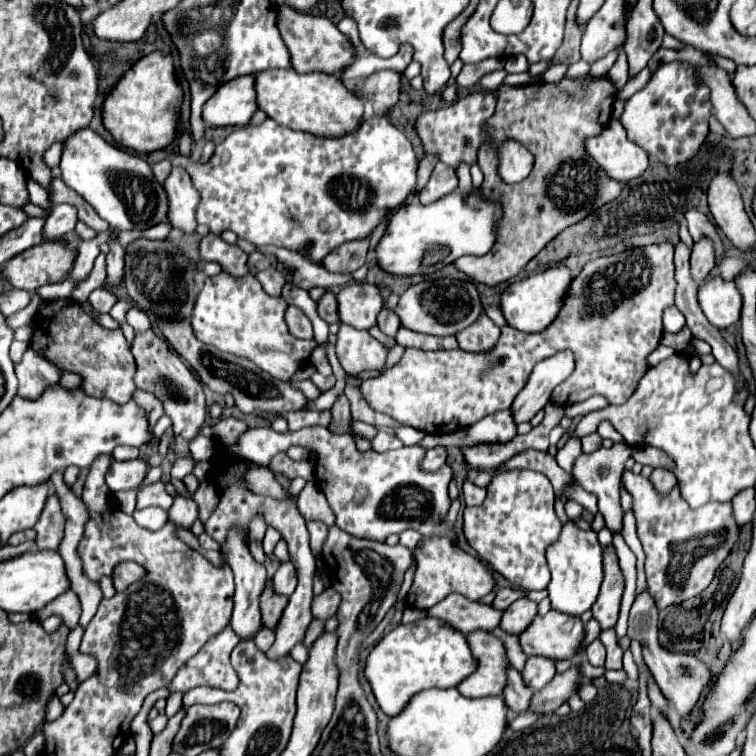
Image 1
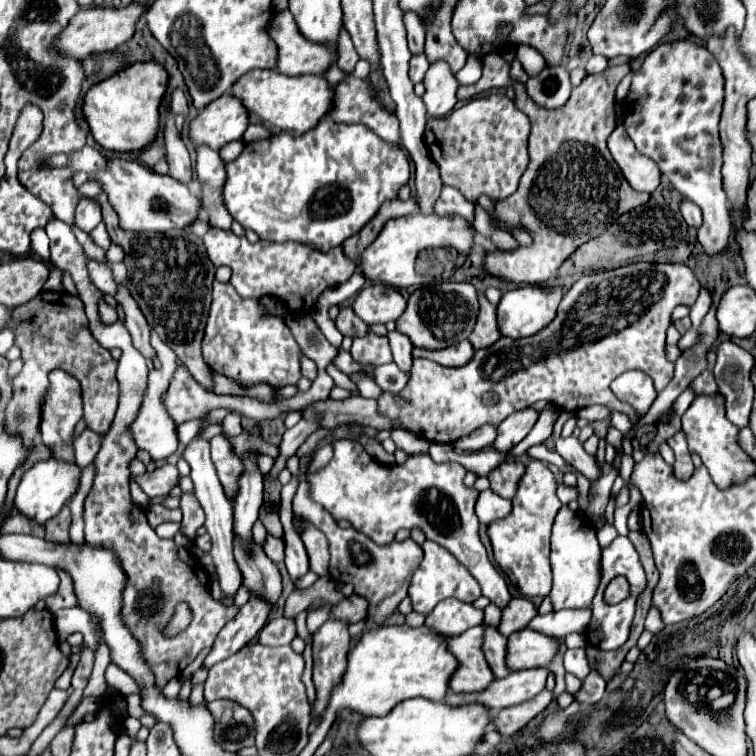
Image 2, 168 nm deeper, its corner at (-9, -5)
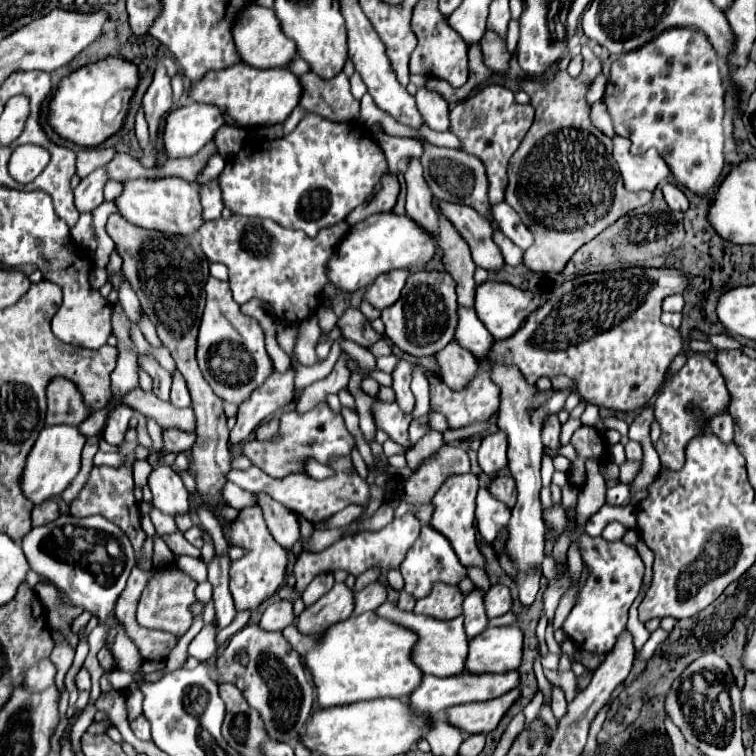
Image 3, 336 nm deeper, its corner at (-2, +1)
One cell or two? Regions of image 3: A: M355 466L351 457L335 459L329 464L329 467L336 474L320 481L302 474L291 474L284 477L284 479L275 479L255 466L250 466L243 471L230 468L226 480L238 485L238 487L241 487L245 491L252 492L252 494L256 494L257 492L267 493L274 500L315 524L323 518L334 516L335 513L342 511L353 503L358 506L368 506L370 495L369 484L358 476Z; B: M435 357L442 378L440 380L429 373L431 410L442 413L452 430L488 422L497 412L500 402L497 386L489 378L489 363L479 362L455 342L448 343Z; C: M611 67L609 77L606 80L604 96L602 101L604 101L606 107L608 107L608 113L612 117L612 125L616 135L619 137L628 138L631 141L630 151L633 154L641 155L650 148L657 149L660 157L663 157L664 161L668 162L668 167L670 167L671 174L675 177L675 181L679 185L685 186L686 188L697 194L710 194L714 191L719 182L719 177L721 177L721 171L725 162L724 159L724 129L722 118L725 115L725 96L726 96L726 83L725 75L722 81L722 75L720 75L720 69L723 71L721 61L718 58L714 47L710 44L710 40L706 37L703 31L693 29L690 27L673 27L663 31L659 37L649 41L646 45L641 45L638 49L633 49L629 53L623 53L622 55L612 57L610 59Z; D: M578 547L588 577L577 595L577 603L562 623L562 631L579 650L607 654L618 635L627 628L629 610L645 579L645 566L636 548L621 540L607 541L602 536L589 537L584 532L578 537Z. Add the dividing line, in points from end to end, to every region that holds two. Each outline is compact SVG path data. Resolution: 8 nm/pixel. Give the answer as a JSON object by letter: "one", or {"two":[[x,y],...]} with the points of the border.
{"A":"one","B":{"two":[[479,362],[475,374],[464,388],[453,390],[442,379]]},"C":"one","D":"one"}

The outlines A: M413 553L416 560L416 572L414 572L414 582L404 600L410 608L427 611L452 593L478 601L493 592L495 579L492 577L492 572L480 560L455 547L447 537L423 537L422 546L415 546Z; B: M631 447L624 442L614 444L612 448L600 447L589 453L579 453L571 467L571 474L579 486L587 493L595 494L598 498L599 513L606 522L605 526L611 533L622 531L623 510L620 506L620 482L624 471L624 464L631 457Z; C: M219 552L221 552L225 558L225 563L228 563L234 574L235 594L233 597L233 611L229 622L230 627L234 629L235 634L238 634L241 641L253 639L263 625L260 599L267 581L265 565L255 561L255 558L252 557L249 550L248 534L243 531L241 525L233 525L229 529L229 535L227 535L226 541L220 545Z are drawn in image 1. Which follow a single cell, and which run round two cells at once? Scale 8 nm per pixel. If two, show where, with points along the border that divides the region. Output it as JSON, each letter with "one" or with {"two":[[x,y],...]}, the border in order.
{"A":"one","B":"one","C":"one"}

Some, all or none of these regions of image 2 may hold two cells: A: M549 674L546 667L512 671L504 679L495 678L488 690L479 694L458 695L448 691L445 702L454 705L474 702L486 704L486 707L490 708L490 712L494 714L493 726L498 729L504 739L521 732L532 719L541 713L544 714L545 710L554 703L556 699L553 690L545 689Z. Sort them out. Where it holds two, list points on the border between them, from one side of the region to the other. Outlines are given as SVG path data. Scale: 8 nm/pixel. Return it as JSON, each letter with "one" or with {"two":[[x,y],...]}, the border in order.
{"A":{"two":[[544,689],[532,698],[513,706],[506,706],[494,714]]}}

